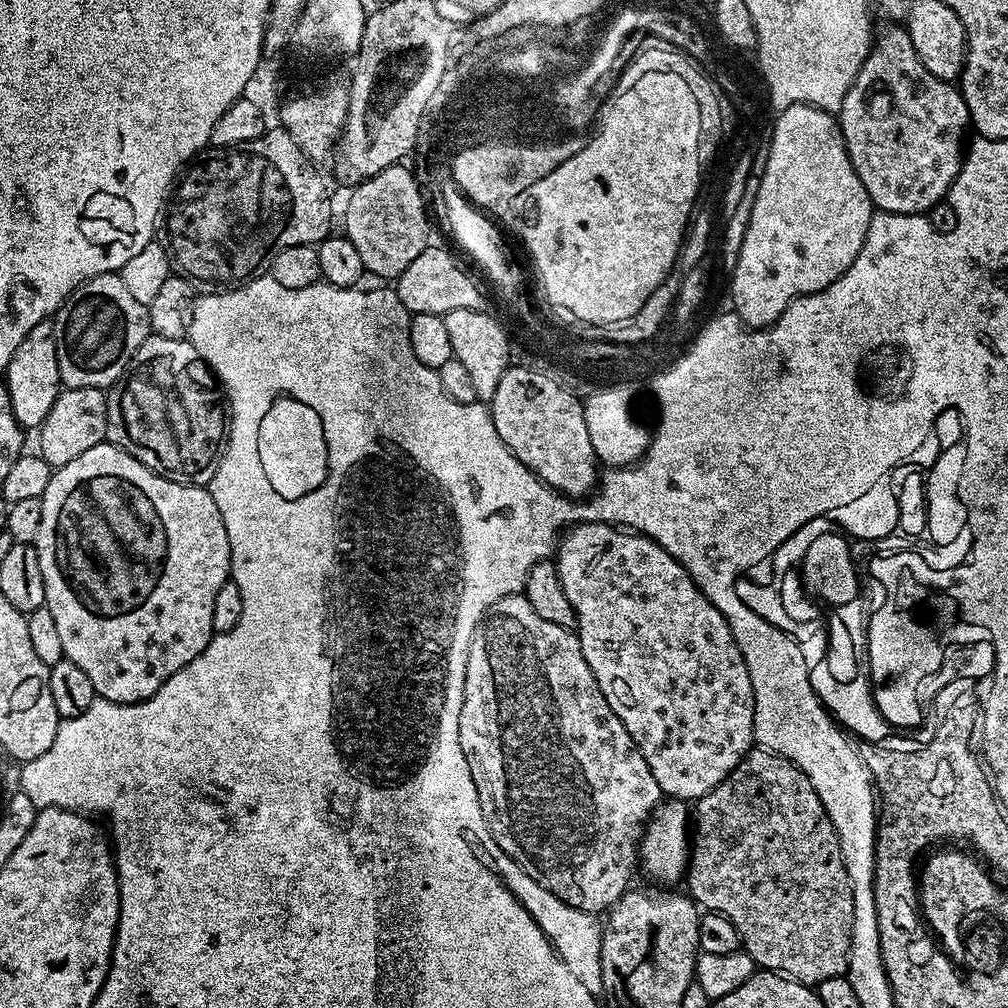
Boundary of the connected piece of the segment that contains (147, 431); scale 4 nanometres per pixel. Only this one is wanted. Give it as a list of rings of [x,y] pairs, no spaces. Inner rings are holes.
[[[152,334],[147,340],[142,342],[142,346],[136,352],[136,360],[129,367],[128,371],[112,385],[107,393],[108,397],[108,434],[107,443],[116,445],[117,448],[124,449],[129,452],[135,460],[142,462],[151,472],[157,472],[159,476],[165,476],[167,480],[173,480],[179,484],[187,484],[195,481],[195,476],[200,476],[204,471],[207,473],[209,469],[217,463],[218,453],[221,451],[222,445],[226,440],[226,396],[222,391],[221,385],[212,374],[212,369],[198,354],[196,347],[192,345],[191,339],[175,340],[174,338],[162,338],[161,336]]]

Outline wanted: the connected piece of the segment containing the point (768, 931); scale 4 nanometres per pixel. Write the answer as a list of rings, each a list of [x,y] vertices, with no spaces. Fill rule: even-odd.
[[[749,751],[748,755],[740,761],[740,765],[716,789],[706,793],[701,800],[695,801],[694,832],[696,828],[696,837],[693,840],[691,837],[690,840],[690,867],[686,872],[689,888],[687,891],[701,909],[720,913],[736,927],[743,951],[752,957],[753,965],[799,980],[801,984],[816,986],[826,978],[843,976],[848,970],[848,951],[854,926],[854,898],[842,858],[840,839],[808,775],[801,768],[796,767],[791,760],[777,756],[774,752],[756,751]]]

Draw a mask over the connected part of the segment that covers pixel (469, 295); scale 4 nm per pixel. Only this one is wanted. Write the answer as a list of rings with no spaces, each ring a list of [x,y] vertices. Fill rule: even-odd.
[[[426,247],[418,258],[394,280],[396,297],[406,306],[410,314],[438,314],[445,316],[450,310],[483,309],[484,296],[478,285],[472,281],[472,276],[444,248]]]

